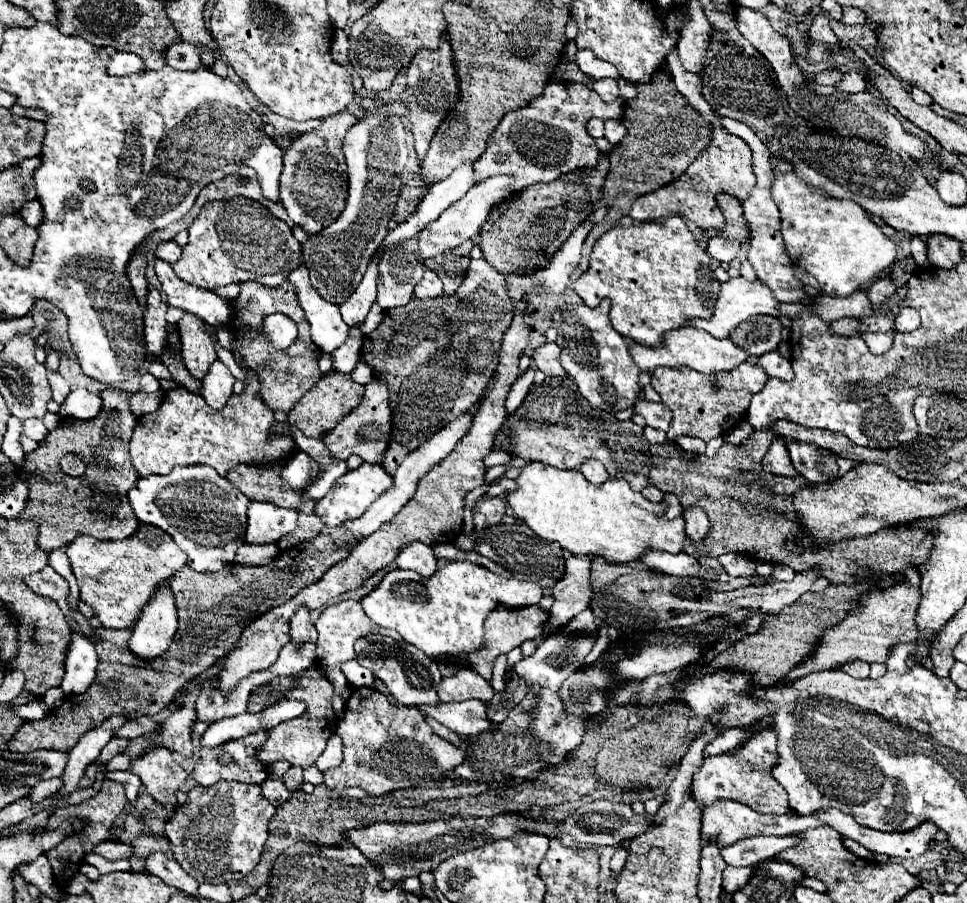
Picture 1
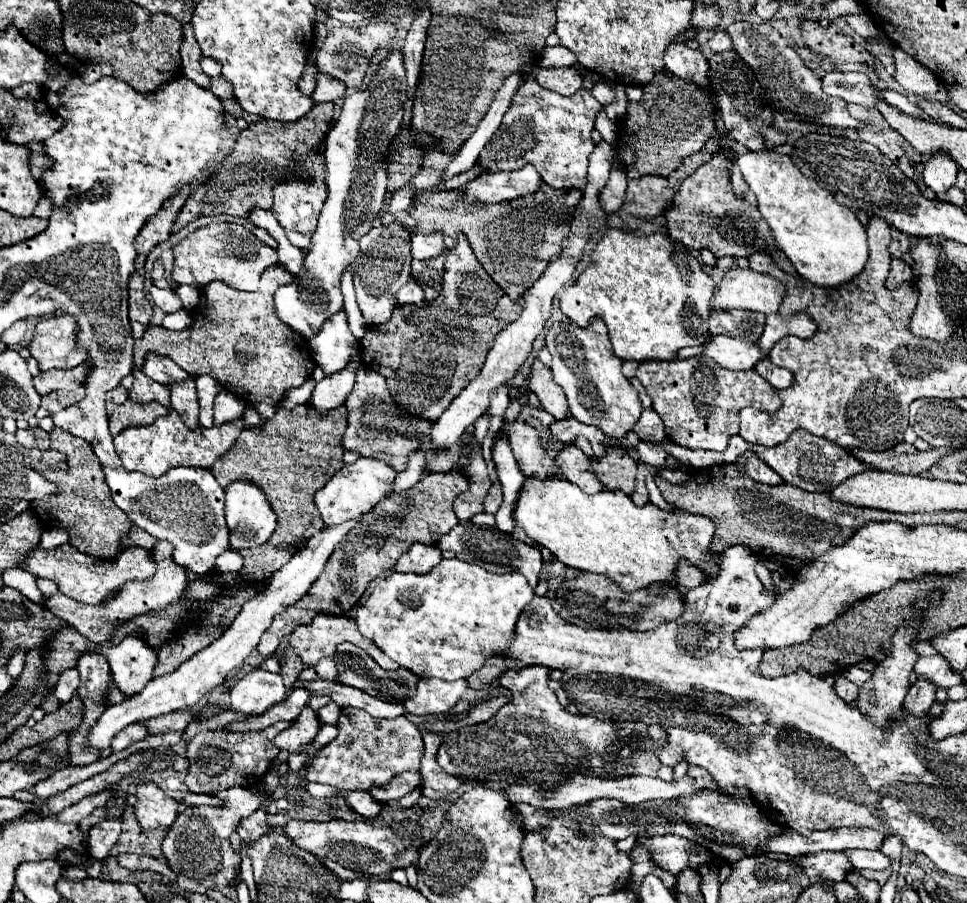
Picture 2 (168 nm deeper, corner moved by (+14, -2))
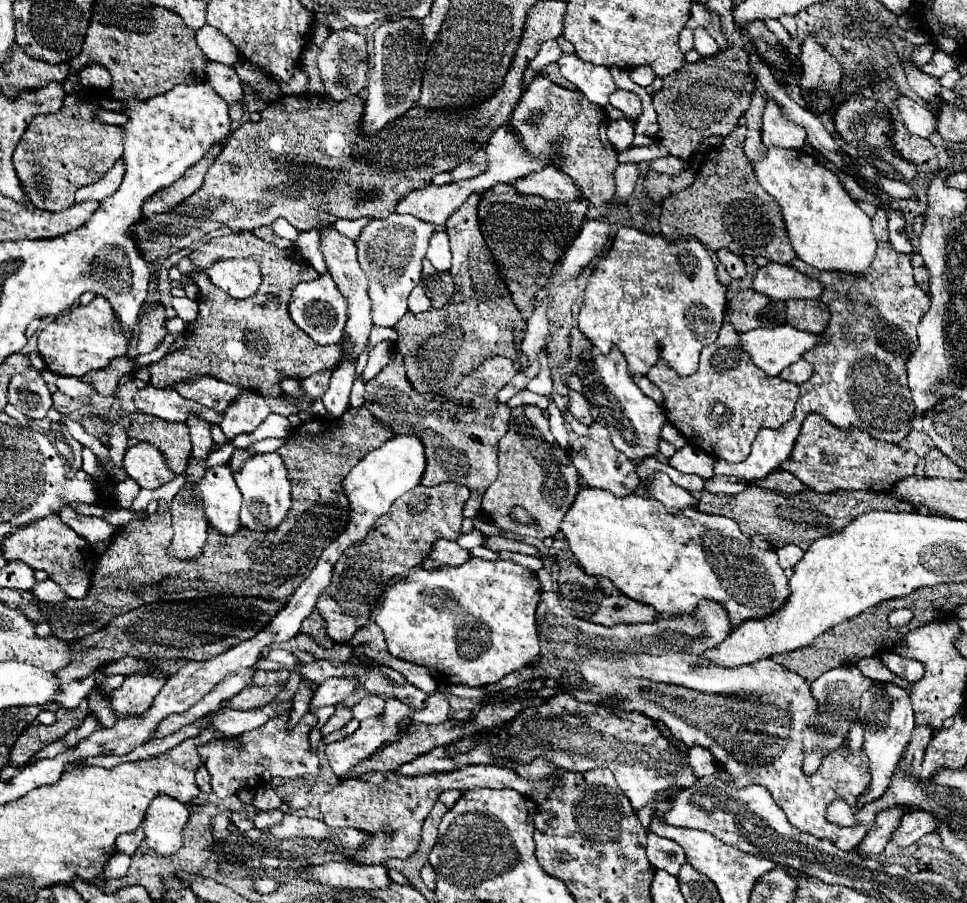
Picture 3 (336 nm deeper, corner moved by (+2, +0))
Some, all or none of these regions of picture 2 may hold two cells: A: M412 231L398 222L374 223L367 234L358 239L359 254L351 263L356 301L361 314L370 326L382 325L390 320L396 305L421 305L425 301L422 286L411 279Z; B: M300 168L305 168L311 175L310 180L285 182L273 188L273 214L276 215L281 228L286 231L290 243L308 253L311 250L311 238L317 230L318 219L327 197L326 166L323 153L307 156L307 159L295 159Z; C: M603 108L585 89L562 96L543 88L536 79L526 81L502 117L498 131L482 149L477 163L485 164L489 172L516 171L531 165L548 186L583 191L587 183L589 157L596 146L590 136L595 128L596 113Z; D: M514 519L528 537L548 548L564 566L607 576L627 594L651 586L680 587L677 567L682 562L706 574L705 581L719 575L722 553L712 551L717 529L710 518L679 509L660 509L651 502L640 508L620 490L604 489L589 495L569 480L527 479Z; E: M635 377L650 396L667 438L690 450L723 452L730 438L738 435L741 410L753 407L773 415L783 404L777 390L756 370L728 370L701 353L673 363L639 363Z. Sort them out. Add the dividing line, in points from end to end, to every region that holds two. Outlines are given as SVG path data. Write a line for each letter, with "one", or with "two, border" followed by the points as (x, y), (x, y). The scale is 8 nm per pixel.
A: two, border (411, 279), (396, 293), (397, 304)
B: one
C: one
D: one
E: one

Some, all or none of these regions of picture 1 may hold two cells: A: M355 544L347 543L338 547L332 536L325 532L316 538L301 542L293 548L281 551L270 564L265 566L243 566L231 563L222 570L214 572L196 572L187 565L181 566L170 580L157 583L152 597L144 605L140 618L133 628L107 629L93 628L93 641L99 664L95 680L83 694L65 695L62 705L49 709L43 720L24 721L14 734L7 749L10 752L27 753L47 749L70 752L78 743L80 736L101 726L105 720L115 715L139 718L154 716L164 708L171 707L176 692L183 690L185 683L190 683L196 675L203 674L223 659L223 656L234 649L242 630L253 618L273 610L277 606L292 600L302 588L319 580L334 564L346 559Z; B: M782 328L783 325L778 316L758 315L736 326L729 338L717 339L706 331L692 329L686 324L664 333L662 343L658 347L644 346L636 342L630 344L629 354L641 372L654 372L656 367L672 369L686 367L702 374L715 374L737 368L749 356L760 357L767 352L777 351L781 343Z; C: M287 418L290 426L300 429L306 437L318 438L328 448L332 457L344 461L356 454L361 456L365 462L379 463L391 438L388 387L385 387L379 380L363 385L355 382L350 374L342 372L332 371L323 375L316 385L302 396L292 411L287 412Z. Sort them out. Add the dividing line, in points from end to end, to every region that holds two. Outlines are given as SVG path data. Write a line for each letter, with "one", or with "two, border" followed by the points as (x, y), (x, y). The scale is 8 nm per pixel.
A: two, border (170, 580), (177, 625), (163, 654), (151, 658), (137, 656), (127, 646), (133, 628)
B: two, border (730, 337), (729, 339), (735, 345), (749, 355)
C: two, border (365, 385), (360, 401), (319, 439)

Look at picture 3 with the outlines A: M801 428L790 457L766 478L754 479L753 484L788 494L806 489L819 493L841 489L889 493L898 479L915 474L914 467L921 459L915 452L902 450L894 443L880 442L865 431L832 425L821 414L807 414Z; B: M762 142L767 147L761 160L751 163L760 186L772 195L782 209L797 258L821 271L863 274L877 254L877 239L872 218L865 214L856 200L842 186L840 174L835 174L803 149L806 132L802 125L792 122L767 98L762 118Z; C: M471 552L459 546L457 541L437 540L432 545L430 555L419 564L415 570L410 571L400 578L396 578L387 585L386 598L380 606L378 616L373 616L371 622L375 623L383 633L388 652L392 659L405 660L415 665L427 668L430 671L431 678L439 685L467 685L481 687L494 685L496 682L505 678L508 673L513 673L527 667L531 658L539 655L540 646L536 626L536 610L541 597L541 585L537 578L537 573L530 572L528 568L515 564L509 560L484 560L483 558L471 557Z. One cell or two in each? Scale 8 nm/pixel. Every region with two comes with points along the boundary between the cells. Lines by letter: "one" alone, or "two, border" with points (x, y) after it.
A: two, border (779, 469), (781, 468), (793, 473), (807, 488)
B: two, border (767, 148), (775, 145), (802, 149)
C: two, border (471, 557), (454, 566), (444, 564), (430, 569), (419, 567)

